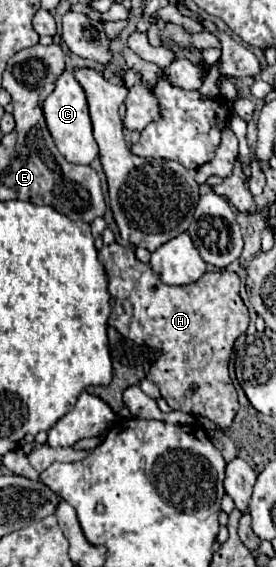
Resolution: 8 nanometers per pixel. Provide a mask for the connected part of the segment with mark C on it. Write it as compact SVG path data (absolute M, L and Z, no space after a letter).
M62 71L62 75L56 81L54 91L46 97L46 101L42 103L42 111L44 111L44 119L48 125L48 131L58 147L58 151L70 161L70 163L78 163L78 165L90 165L92 159L98 157L98 145L94 141L92 135L92 123L90 123L90 115L88 115L88 103L86 103L86 93L82 89L82 85L74 79L72 71Z

